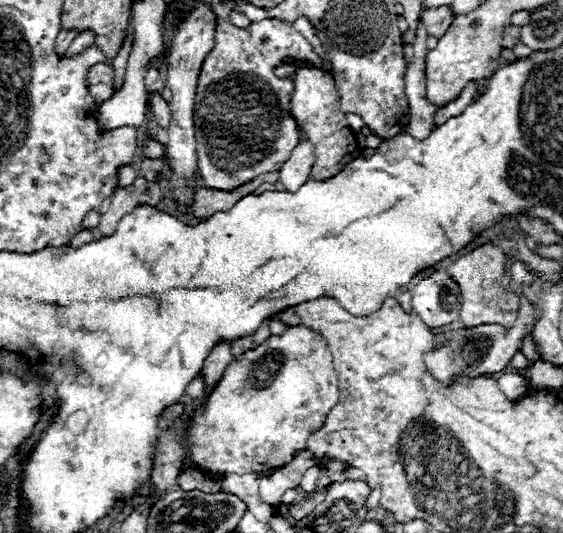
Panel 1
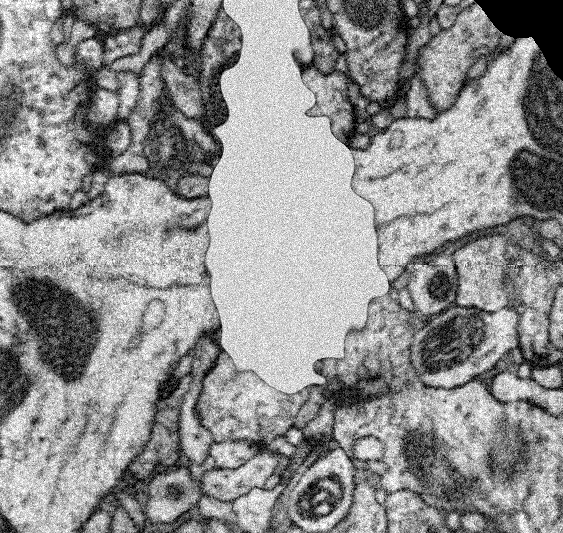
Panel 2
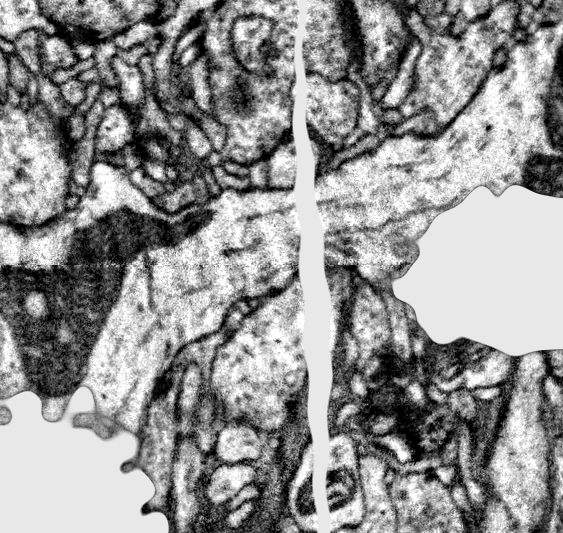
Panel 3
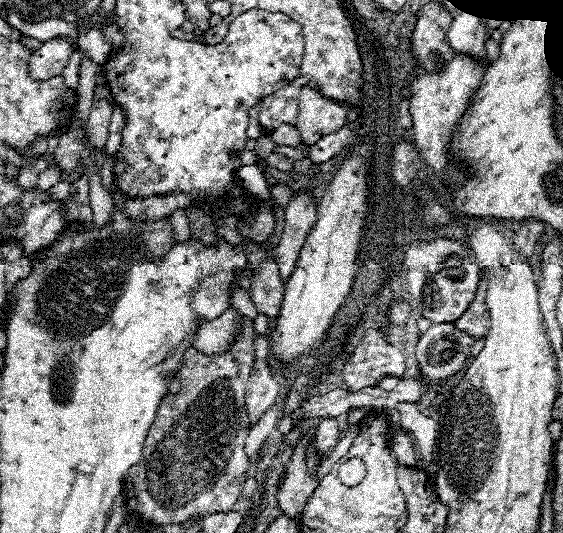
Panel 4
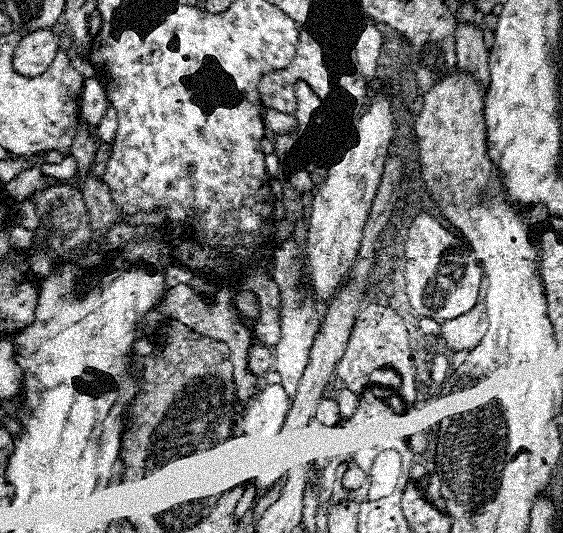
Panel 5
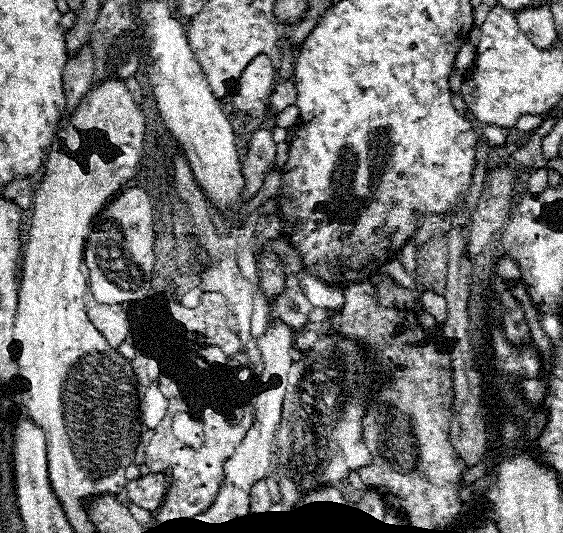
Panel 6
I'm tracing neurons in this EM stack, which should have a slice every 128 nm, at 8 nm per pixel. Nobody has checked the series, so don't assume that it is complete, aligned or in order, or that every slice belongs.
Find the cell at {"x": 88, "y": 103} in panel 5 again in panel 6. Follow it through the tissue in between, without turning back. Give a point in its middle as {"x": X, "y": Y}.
{"x": 463, "y": 63}

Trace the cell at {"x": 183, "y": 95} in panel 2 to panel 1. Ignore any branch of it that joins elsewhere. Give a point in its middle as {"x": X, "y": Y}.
{"x": 152, "y": 79}

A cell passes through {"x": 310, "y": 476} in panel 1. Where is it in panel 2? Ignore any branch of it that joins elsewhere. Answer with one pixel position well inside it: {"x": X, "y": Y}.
{"x": 288, "y": 450}

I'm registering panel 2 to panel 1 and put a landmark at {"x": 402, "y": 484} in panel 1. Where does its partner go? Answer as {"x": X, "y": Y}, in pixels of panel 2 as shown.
{"x": 386, "y": 467}

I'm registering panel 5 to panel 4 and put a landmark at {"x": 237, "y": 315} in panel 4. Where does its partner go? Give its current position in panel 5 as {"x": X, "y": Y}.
{"x": 232, "y": 294}

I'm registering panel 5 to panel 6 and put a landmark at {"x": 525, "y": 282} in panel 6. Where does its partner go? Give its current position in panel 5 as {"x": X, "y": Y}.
{"x": 41, "y": 312}

